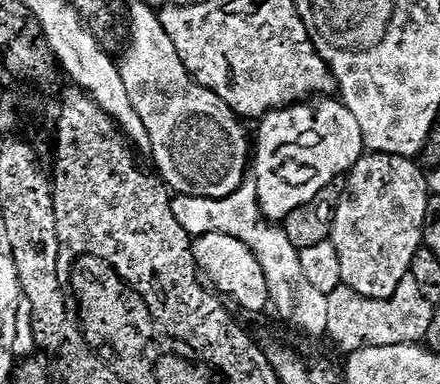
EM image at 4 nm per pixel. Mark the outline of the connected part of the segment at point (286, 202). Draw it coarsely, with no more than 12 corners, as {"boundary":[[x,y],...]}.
{"boundary":[[339,100],[270,110],[253,138],[276,224],[365,153]]}

